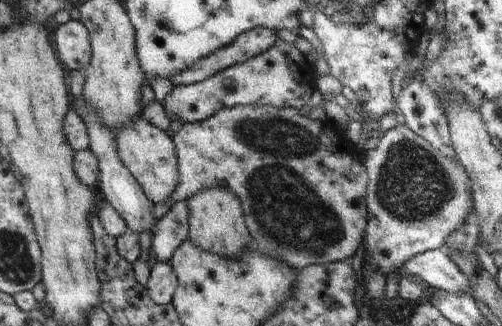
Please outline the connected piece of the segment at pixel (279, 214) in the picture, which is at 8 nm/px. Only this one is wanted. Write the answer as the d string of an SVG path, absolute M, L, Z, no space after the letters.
M264 104L241 105L221 109L211 116L211 118L201 122L184 123L173 137L176 147L178 148L177 153L180 168L179 186L177 186L173 198L169 198L165 204L155 204L153 212L155 212L157 219L160 219L177 201L185 201L190 199L193 195L202 193L207 189L225 187L226 189L231 189L242 200L242 209L245 212L246 223L250 229L253 244L256 246L256 249L261 253L265 253L268 257L274 257L277 258L277 261L283 261L294 269L300 271L311 265L331 264L339 261L348 262L357 254L357 250L359 250L361 246L364 246L364 237L366 236L366 228L368 220L370 219L370 211L366 201L366 194L370 184L367 167L363 166L363 164L345 148L345 144L343 144L343 140L341 140L341 134L337 134L333 128L331 128L331 136L327 134L325 122L303 116L303 114L299 112L299 109L293 107L279 108Z

